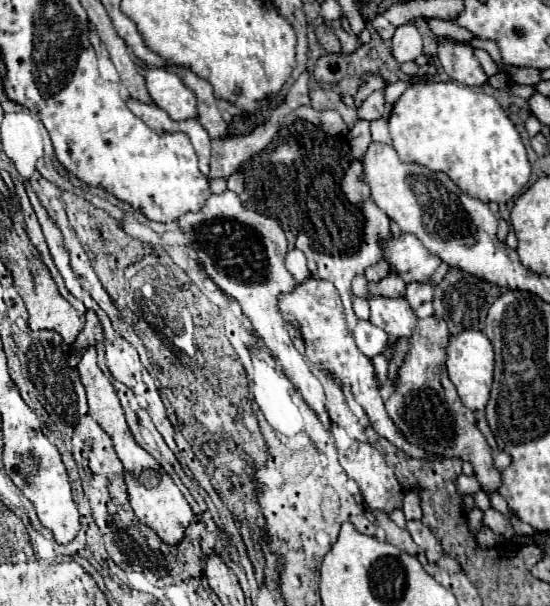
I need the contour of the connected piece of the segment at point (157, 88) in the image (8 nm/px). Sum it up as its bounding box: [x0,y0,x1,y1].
[145,68,197,120]

